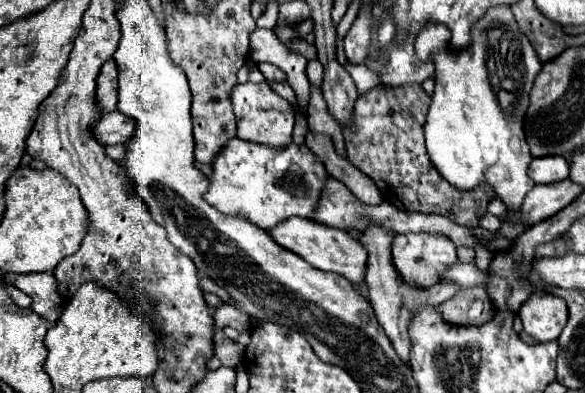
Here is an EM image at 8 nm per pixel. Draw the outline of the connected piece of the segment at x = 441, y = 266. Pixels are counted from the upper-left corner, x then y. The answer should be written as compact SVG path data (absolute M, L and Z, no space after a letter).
M405 233L395 235L391 243L391 259L395 261L395 269L399 269L399 277L409 287L423 285L423 289L429 289L439 283L439 277L447 273L447 269L457 261L455 245L443 237L443 235L427 235L427 233Z

